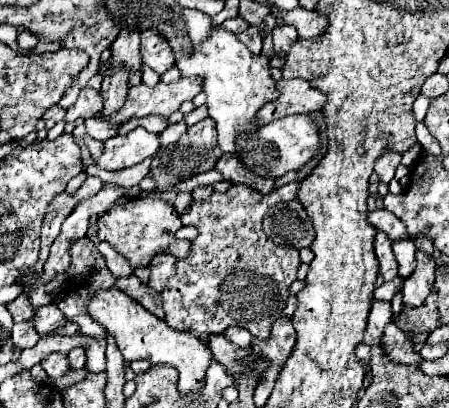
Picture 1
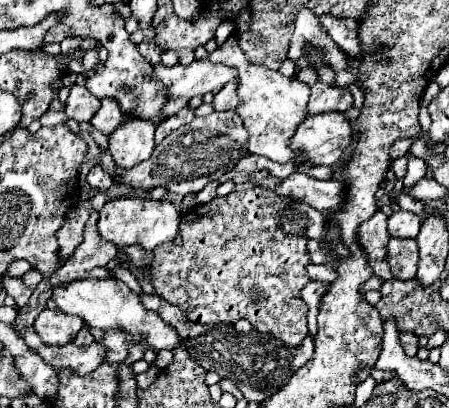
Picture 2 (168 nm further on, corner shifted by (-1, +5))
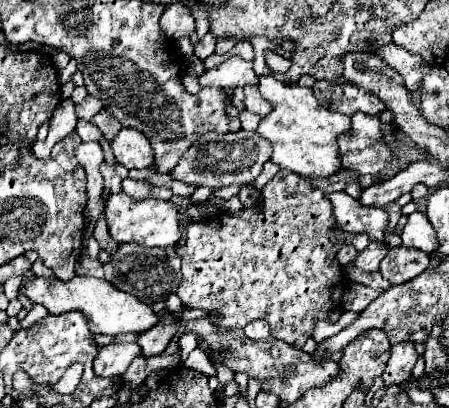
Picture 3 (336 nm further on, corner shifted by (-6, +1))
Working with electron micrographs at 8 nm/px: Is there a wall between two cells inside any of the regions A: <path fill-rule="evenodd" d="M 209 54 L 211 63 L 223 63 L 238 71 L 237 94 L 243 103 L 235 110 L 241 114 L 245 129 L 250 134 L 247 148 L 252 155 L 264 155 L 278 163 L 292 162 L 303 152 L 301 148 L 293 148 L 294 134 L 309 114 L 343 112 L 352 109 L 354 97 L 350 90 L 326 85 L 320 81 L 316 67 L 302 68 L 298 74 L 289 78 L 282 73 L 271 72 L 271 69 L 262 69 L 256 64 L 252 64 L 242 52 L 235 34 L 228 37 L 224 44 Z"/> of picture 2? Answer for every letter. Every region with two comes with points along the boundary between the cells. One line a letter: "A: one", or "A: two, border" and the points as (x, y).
A: two, border (294, 76), (301, 79), (310, 89), (306, 105), (309, 113)

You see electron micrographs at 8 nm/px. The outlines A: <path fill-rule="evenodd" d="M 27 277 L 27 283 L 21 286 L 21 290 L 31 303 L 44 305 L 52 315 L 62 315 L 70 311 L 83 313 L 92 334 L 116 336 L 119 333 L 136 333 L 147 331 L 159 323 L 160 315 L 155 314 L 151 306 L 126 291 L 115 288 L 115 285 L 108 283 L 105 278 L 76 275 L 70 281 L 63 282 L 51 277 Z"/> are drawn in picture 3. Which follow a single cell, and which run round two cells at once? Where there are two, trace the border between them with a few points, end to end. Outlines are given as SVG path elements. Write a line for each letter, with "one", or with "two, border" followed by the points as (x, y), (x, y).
A: one

